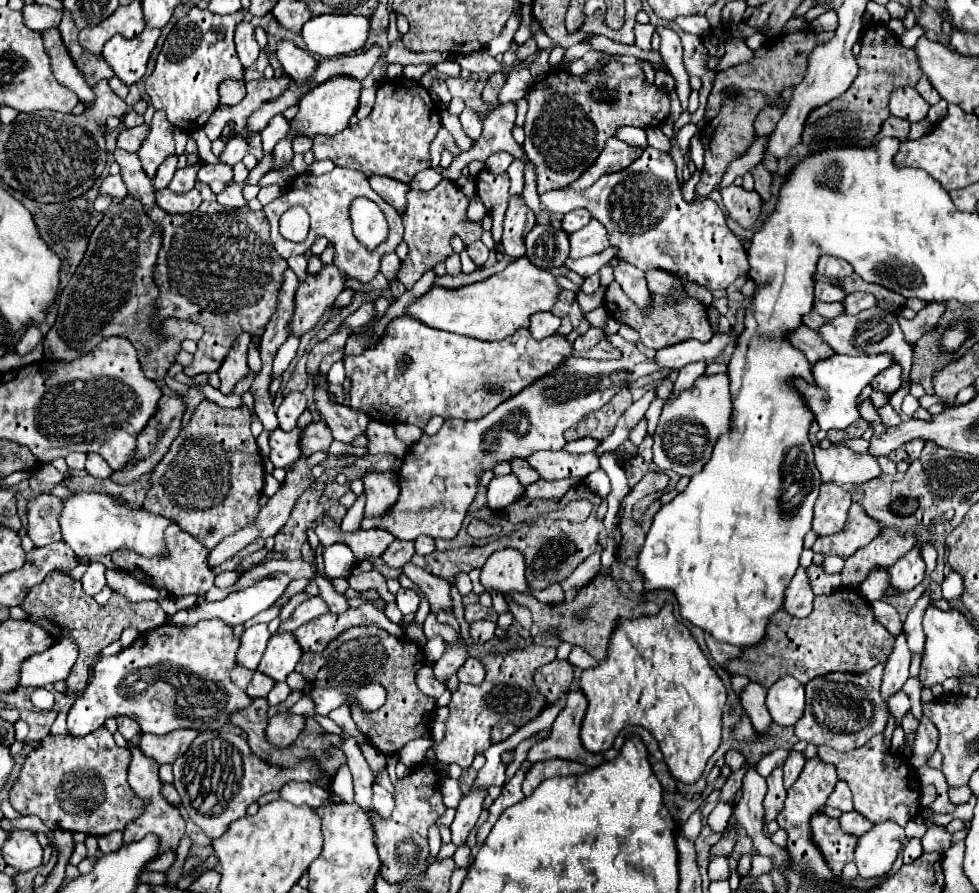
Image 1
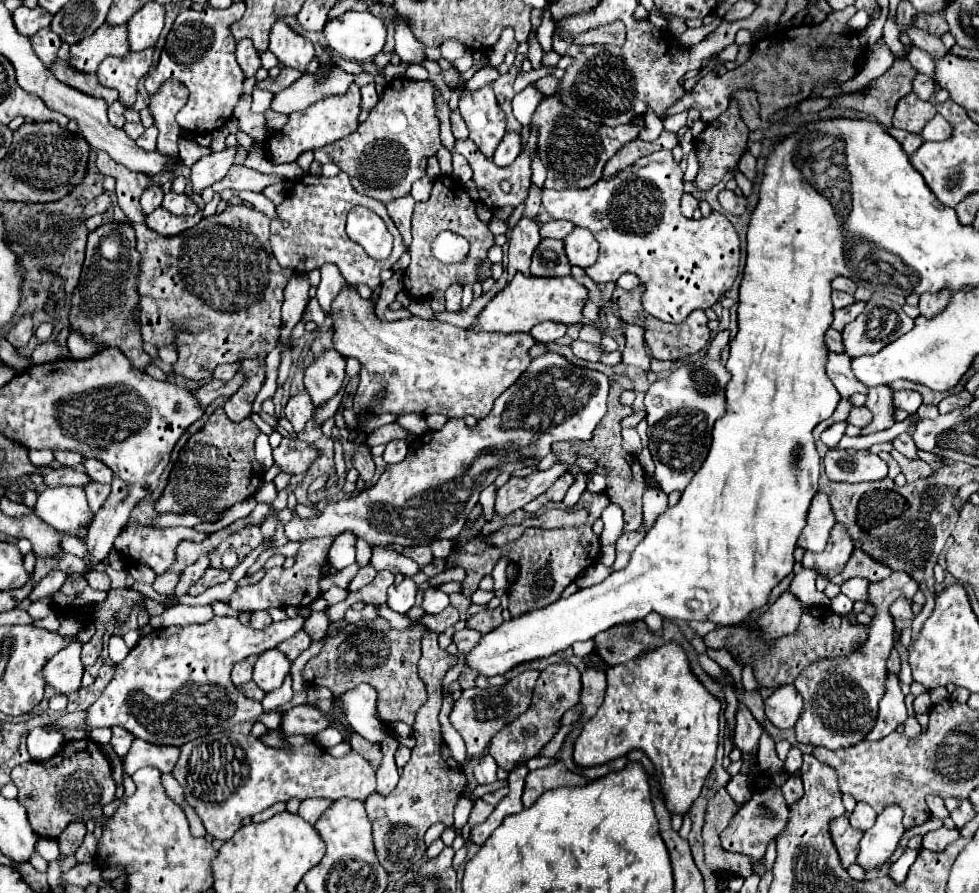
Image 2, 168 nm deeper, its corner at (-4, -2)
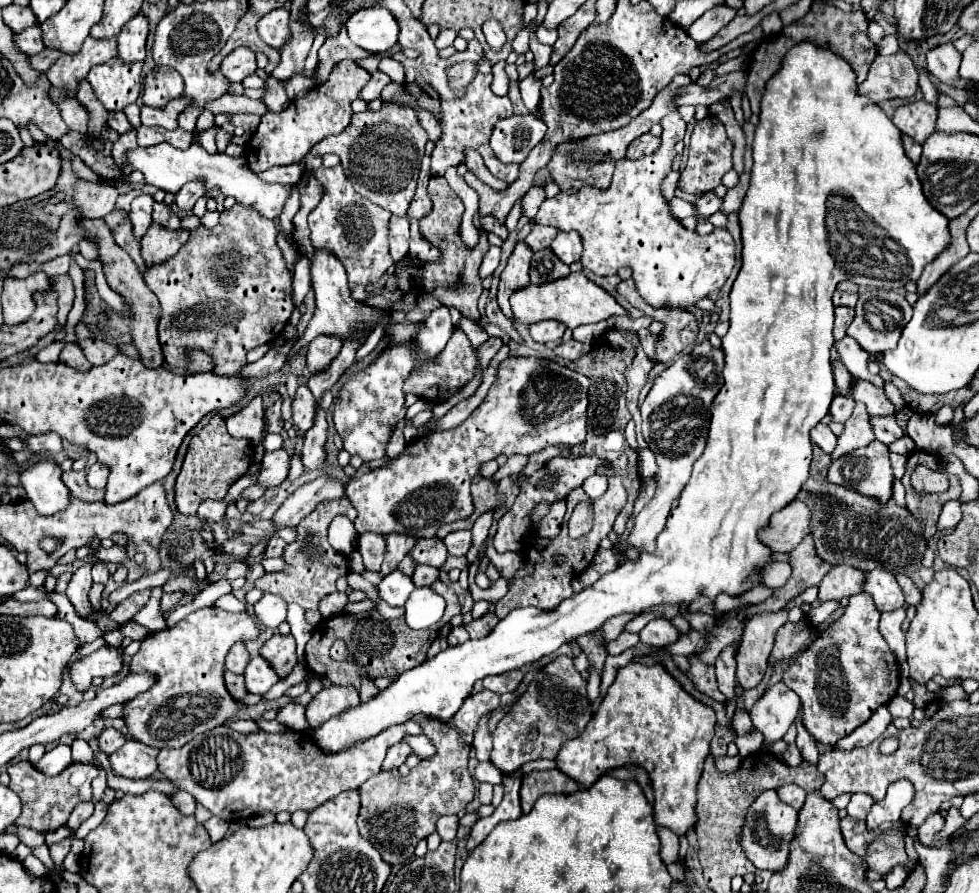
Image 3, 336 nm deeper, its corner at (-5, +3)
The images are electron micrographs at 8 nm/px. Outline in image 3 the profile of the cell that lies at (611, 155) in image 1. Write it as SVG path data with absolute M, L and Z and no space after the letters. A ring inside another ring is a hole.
M644 133L644 135L640 135L638 139L634 139L630 143L630 147L626 151L626 157L628 159L640 159L644 155L654 153L658 149L658 145L660 145L660 137L654 137L650 133Z

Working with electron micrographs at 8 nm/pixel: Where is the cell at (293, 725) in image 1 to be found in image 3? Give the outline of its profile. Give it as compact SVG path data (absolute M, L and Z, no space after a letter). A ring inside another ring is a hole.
M328 687L322 689L308 705L306 705L306 721L312 729L320 727L322 721L328 721L330 717L342 715L350 707L358 707L360 697L356 689L350 687Z

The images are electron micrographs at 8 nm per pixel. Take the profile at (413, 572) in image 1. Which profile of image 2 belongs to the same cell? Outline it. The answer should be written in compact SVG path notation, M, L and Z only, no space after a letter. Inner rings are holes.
M375 546L373 548L371 566L375 570L389 570L393 574L403 574L403 576L409 576L409 578L413 578L419 572L419 566L411 558L395 552L389 546Z

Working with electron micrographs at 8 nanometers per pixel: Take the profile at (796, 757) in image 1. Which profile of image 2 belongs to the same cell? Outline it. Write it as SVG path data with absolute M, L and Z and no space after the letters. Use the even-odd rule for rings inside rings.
M791 774L789 780L781 786L781 792L783 792L783 798L785 798L785 802L787 802L789 806L795 804L797 800L801 800L801 796L803 796L801 776L799 776L799 774Z

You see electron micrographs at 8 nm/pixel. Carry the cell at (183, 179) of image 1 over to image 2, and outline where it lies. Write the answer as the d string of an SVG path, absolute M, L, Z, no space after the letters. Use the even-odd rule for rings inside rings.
M167 192L161 206L165 210L171 210L171 214L177 214L177 216L193 216L197 212L197 206L191 202L189 196L175 194L175 192Z

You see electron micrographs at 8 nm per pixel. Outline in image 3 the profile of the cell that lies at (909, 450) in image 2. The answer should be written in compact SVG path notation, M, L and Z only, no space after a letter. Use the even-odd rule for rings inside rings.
M874 417L874 433L882 443L894 443L902 437L902 429L896 423L896 417Z

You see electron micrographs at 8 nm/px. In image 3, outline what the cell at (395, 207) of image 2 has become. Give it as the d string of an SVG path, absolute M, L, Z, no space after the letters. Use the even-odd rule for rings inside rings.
M392 215L390 217L390 253L394 257L394 263L408 255L408 241L410 241L408 217Z

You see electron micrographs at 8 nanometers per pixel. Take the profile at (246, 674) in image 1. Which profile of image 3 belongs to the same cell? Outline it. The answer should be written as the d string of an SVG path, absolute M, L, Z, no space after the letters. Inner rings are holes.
M234 645L226 657L226 669L236 673L236 675L242 675L246 665L248 665L250 657L248 657L248 651L244 645Z

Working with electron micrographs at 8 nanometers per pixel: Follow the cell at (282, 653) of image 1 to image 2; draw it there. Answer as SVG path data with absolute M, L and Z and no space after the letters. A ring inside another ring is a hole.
M275 648L265 650L253 664L253 682L261 690L271 692L283 684L289 668L291 668L291 662L285 658L285 654L281 654Z

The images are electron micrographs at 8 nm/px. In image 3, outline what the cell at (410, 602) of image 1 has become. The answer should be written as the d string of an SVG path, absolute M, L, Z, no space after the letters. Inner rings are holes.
M392 571L390 575L386 575L382 579L382 583L378 585L378 591L380 591L380 597L388 605L404 607L410 593L414 591L414 581L412 581L412 577L404 575L402 571Z

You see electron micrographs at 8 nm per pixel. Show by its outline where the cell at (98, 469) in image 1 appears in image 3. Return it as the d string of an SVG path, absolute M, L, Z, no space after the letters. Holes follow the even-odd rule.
M96 461L94 465L88 467L88 483L92 487L98 487L98 489L104 489L106 487L106 479L108 479L108 467L102 465L100 461Z

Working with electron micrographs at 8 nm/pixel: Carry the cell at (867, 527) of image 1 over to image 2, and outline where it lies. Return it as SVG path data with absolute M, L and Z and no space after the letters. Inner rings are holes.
M835 524L829 534L829 542L827 542L825 550L817 552L817 554L805 552L801 564L803 564L803 568L811 568L825 578L833 578L845 568L851 552L853 552L853 540L849 538L845 526Z

